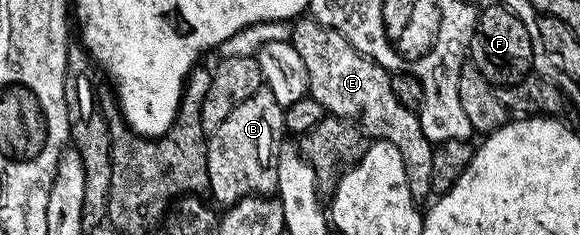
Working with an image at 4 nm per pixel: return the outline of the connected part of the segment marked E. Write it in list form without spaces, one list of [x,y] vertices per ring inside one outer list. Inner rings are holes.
[[[301,19],[294,24],[291,44],[295,47],[295,51],[299,51],[303,67],[307,67],[308,96],[315,98],[325,108],[326,114],[343,117],[346,121],[356,123],[362,134],[369,136],[370,133],[370,138],[392,143],[399,151],[399,155],[403,155],[403,167],[407,171],[407,183],[411,187],[413,200],[418,203],[424,202],[424,197],[430,196],[431,193],[431,159],[435,145],[425,137],[420,116],[414,110],[403,107],[399,99],[395,99],[395,91],[391,91],[389,70],[361,54],[339,31],[329,29],[326,25],[319,25],[312,19]]]

